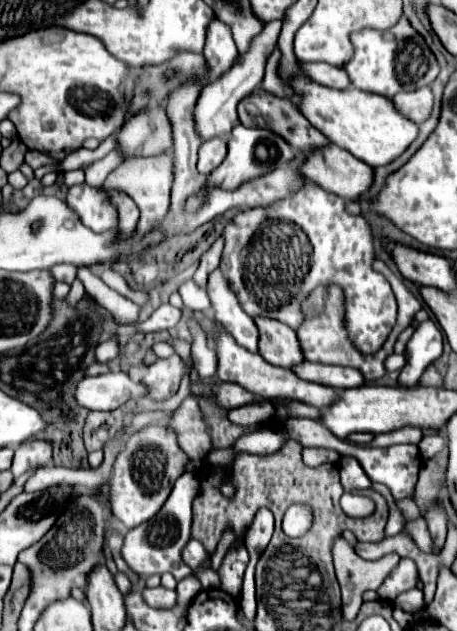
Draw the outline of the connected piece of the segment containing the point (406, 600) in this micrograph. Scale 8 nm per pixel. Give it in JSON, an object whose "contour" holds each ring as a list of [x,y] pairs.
{"contour":[[[409,589],[395,599],[395,605],[407,613],[421,611],[423,609],[423,591],[421,589]]]}

